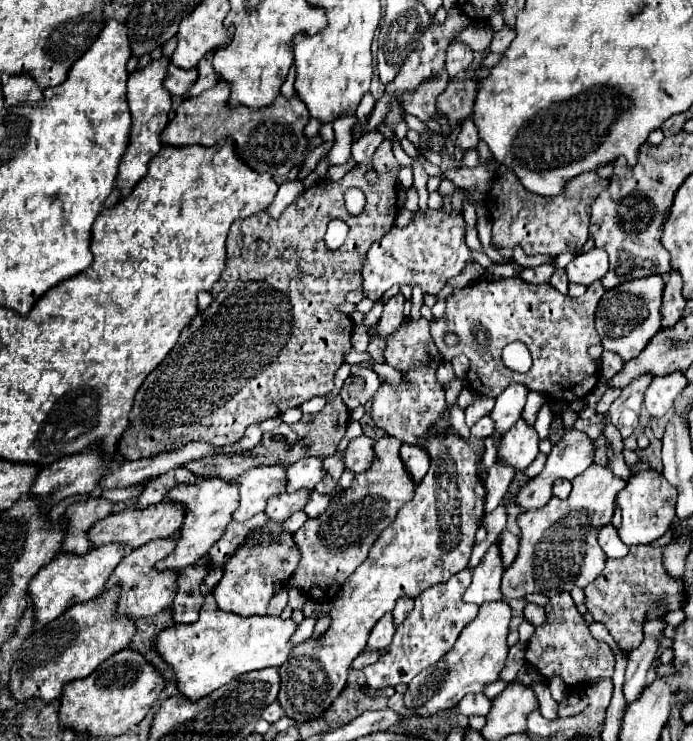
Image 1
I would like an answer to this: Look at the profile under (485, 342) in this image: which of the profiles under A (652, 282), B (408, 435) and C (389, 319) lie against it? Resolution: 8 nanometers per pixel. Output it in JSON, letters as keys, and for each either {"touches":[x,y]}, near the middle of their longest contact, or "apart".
{"A":{"touches":[594,318]},"B":{"touches":[434,342]},"C":"apart"}

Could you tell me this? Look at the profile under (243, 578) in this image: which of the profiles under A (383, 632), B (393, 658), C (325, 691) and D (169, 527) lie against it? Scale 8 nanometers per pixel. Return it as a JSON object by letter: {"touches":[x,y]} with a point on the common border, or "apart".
{"A":"apart","B":"apart","C":"apart","D":"apart"}

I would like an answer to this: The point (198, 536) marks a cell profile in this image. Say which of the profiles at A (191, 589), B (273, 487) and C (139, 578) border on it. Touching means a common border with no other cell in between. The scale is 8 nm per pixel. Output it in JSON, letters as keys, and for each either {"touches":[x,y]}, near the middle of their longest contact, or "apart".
{"A":{"touches":[193,563]},"B":{"touches":[239,499]},"C":{"touches":[165,557]}}

